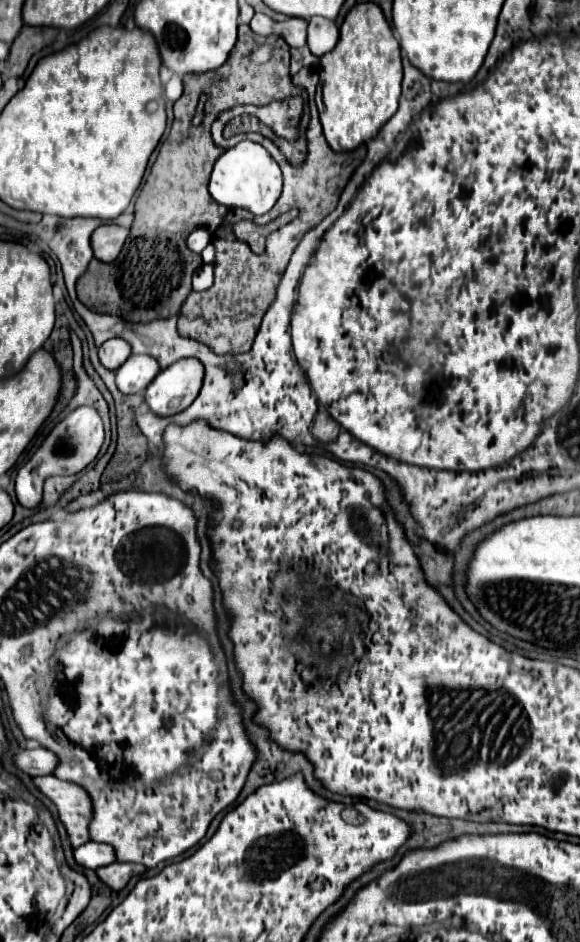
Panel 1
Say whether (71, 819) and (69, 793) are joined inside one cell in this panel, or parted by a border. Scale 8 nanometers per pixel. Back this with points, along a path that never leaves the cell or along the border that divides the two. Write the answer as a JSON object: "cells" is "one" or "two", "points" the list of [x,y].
{"cells":"one","points":[[65,815]]}

